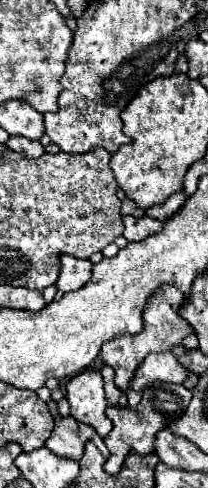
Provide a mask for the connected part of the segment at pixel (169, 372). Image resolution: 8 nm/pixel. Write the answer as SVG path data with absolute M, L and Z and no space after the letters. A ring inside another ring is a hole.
M172 352L148 354L138 366L134 380L130 382L130 392L138 392L152 382L170 382L182 384L188 378L188 370L176 360Z

